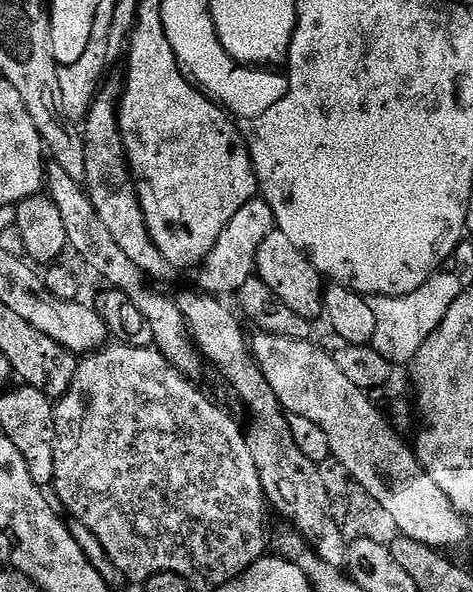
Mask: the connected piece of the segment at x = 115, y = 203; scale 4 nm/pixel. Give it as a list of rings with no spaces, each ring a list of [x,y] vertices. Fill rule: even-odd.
[[[121,80],[108,81],[99,88],[98,96],[95,97],[90,114],[87,115],[84,128],[81,130],[86,172],[84,188],[90,197],[92,207],[96,207],[100,223],[108,227],[112,239],[116,239],[116,247],[120,247],[120,251],[124,251],[124,255],[128,255],[128,259],[136,263],[143,278],[151,282],[170,281],[176,276],[176,270],[172,263],[168,263],[168,259],[164,259],[164,255],[160,255],[160,247],[156,247],[148,231],[138,192],[134,186],[134,176],[131,175],[130,165],[126,161],[126,149],[122,145],[118,107],[124,85]]]

